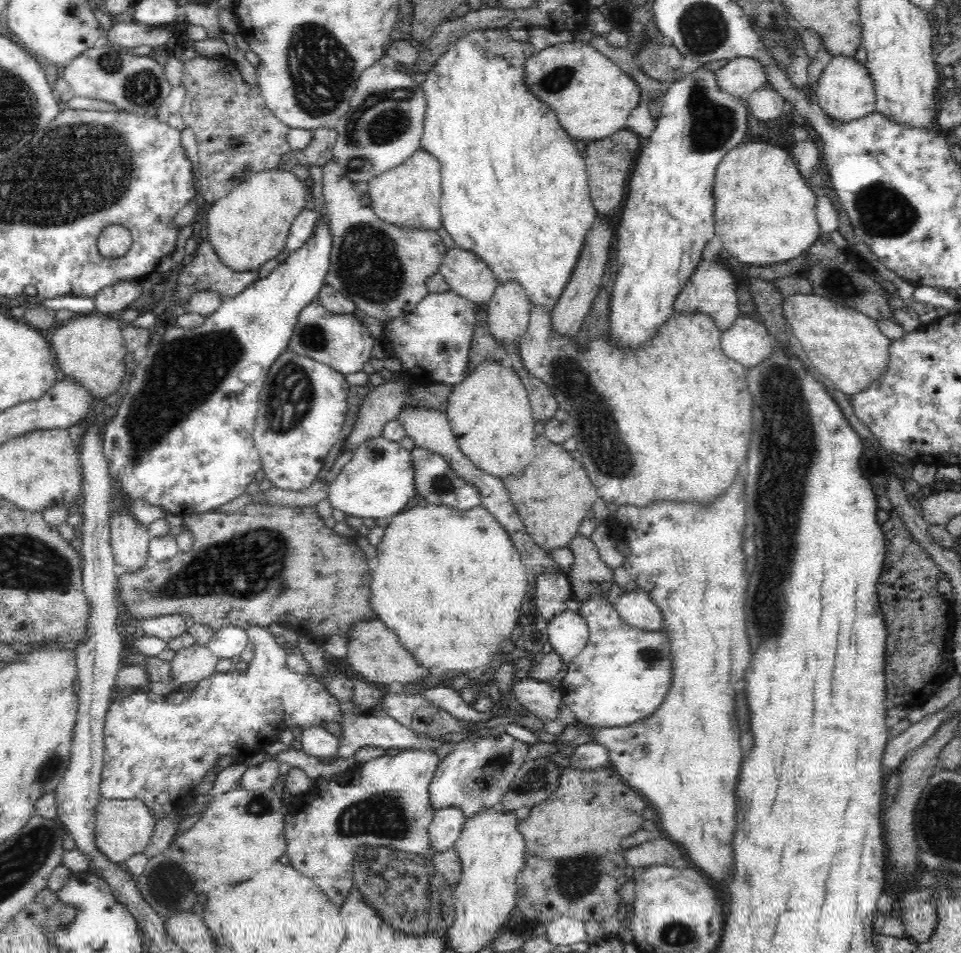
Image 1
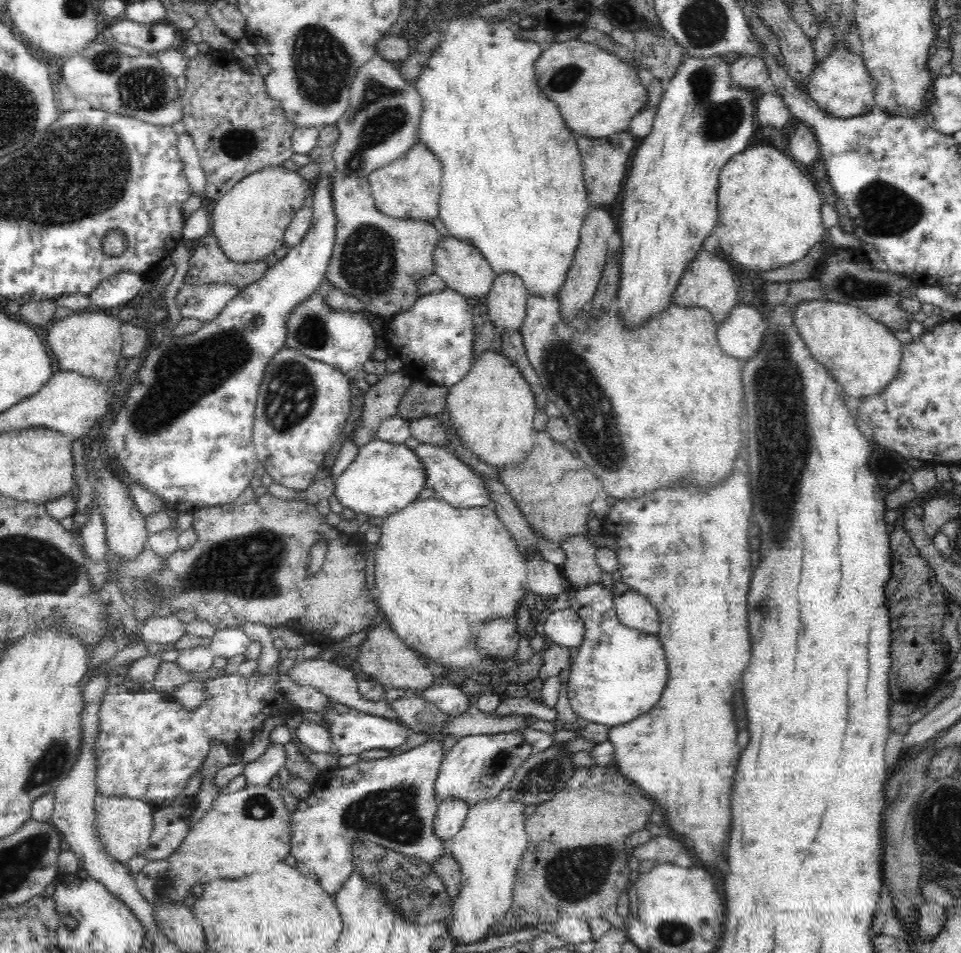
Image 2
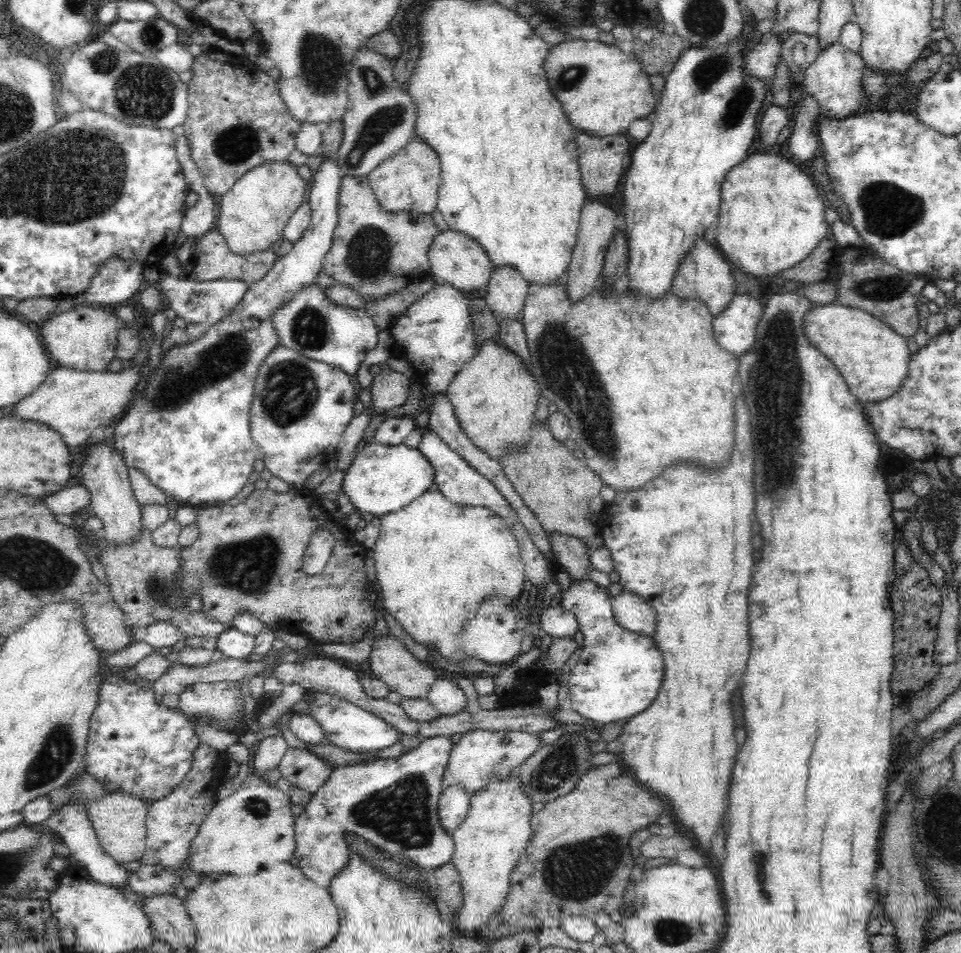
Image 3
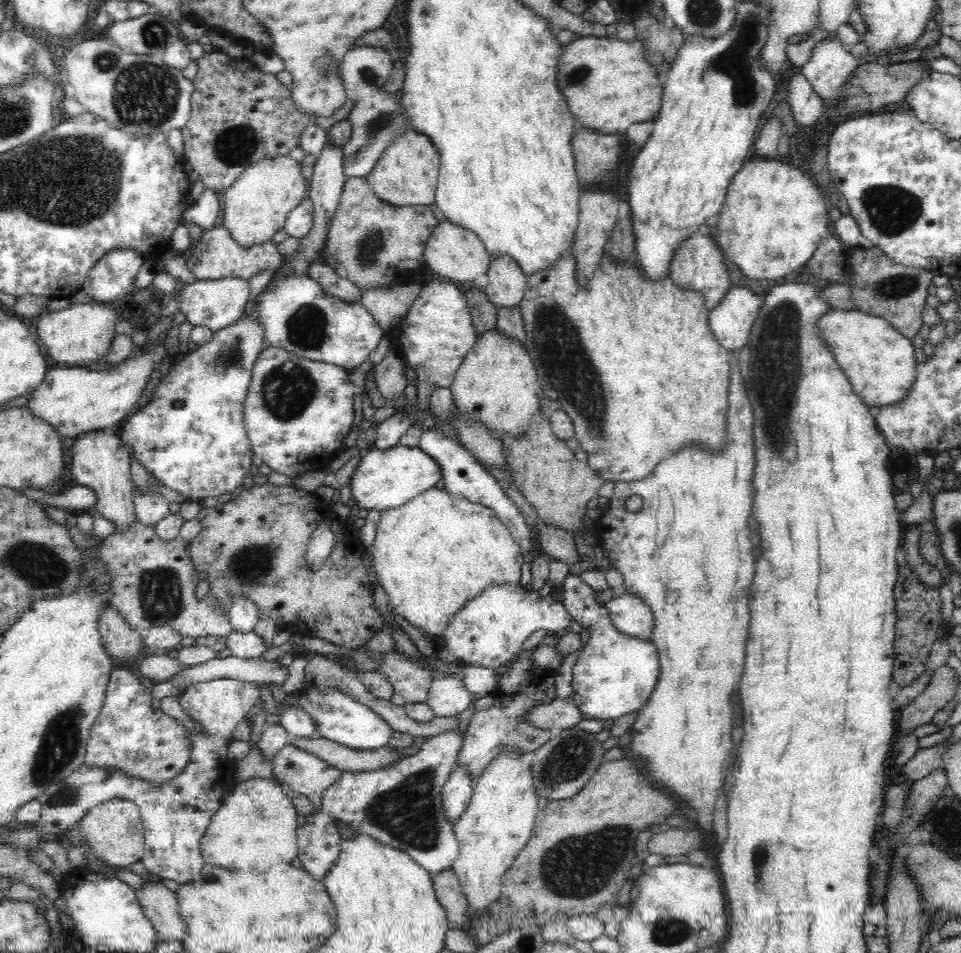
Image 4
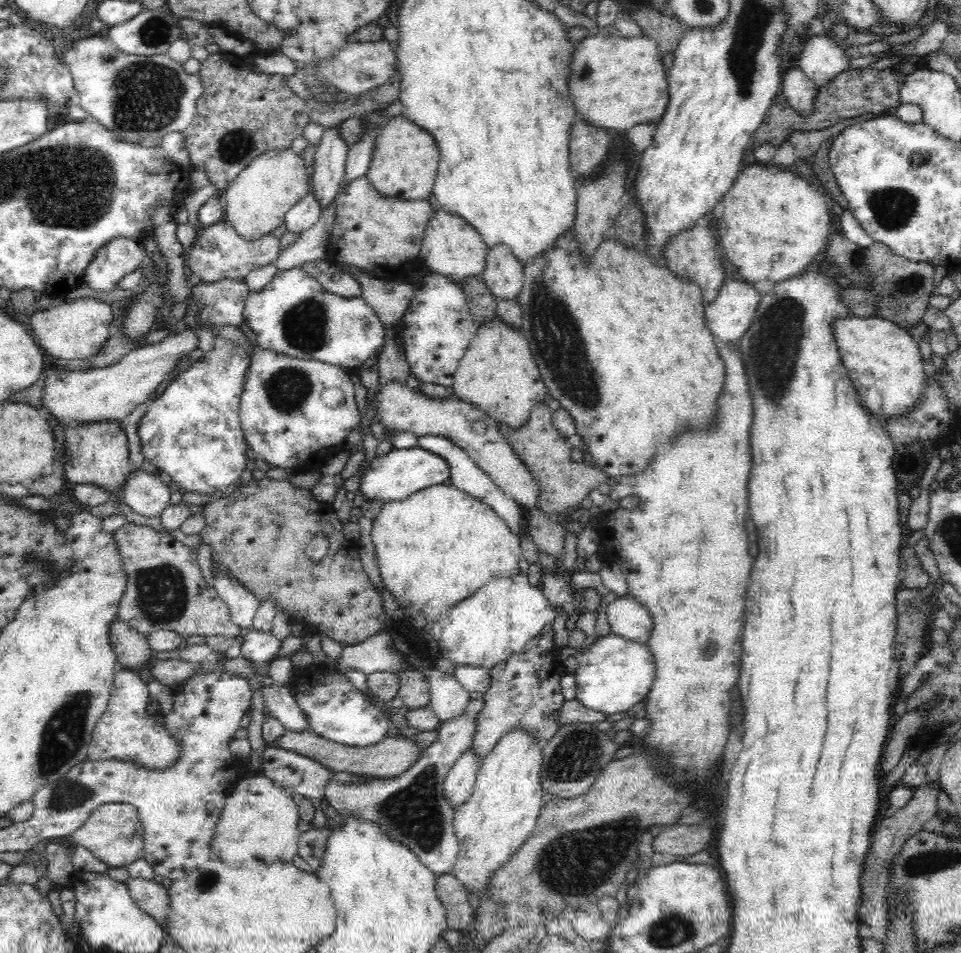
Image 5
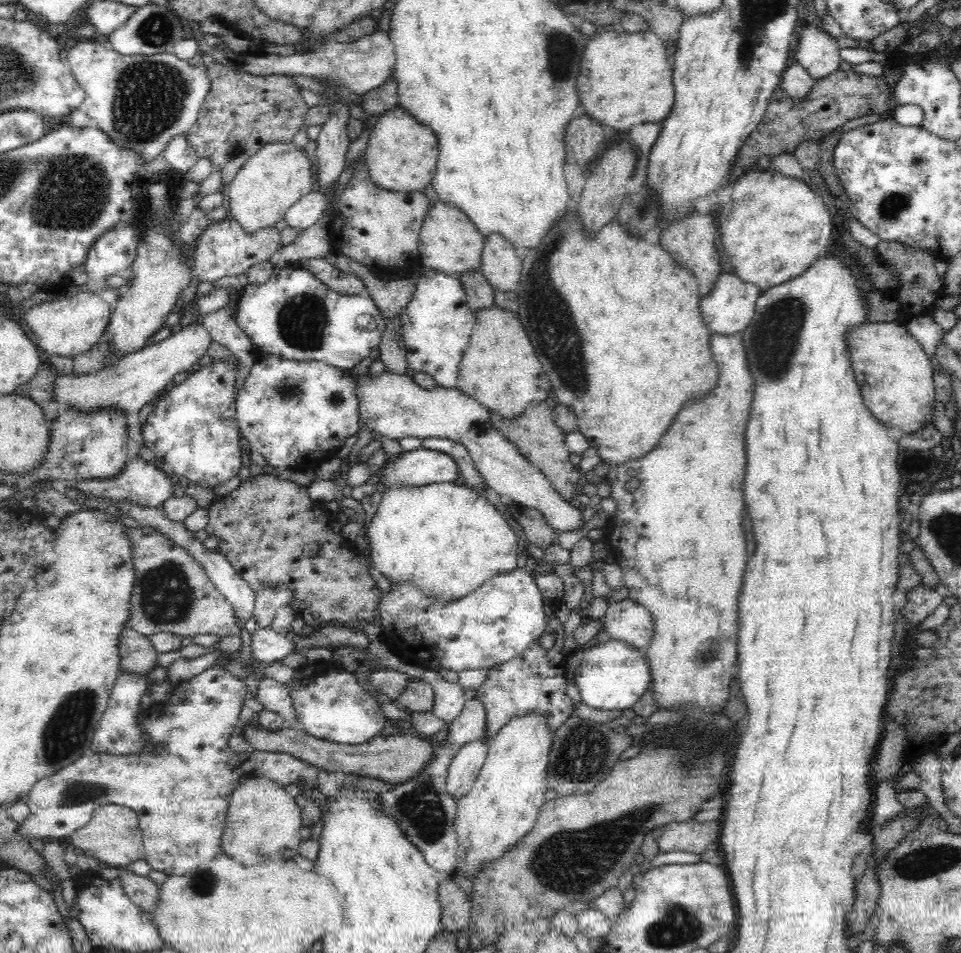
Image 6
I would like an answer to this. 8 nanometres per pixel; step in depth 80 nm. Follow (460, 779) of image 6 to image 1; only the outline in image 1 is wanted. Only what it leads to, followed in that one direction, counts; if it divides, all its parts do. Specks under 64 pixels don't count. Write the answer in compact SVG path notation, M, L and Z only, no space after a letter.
M459 808L436 811L427 828L428 838L431 839L430 853L427 856L432 857L454 847L464 823L464 813Z

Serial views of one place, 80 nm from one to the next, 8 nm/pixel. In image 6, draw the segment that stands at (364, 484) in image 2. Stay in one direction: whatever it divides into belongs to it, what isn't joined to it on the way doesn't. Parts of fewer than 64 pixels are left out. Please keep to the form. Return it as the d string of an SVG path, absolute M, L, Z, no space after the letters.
M419 447L411 452L402 452L386 458L382 467L372 470L373 485L386 489L400 486L421 487L428 483L452 483L459 479L459 468L455 460L437 450Z

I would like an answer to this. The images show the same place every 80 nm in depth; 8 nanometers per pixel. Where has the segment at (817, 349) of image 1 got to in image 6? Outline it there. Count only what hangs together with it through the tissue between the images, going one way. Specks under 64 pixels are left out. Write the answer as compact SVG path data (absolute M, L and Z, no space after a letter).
M862 322L844 337L863 404L870 413L898 435L921 430L933 414L935 394L933 369L920 343L899 322Z

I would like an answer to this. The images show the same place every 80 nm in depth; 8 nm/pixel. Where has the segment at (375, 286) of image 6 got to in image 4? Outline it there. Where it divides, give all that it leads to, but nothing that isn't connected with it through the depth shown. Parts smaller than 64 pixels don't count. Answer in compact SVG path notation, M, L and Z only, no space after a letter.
M409 284L366 289L361 292L360 302L385 333L393 333L423 288L422 284Z

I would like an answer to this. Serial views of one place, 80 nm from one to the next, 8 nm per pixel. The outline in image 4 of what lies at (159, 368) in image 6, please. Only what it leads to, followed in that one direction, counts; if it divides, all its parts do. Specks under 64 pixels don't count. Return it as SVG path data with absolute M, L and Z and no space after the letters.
M158 346L102 372L90 372L90 369L82 367L58 366L46 373L44 380L29 395L24 408L29 408L29 412L36 418L44 420L71 443L82 432L101 430L106 426L118 427L122 420L130 416L130 408L134 410L134 404L150 380L152 368L162 362L164 354L166 346Z

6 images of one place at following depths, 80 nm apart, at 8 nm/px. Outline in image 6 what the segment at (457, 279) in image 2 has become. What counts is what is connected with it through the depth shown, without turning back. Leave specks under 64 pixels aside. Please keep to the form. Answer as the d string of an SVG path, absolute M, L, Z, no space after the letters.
M438 201L430 205L421 226L419 258L425 268L439 270L457 277L463 272L479 270L484 243L484 236L468 218L468 215L464 214L464 211Z

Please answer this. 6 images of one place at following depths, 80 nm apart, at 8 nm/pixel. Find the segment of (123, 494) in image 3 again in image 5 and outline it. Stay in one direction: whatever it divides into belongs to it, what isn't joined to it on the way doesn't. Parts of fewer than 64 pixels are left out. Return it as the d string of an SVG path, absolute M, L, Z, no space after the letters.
M111 420L108 423L78 424L65 428L66 462L64 462L64 480L72 484L86 483L102 487L108 491L110 500L121 504L121 490L131 476L127 434L120 430L122 424Z

